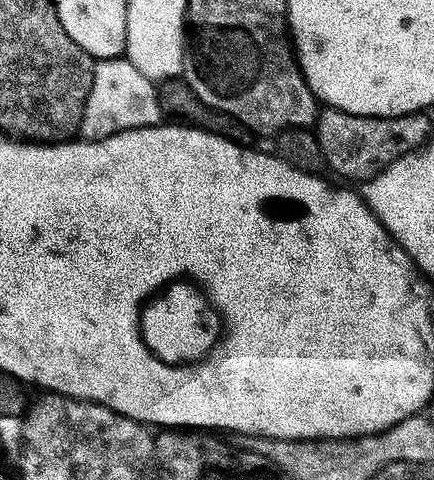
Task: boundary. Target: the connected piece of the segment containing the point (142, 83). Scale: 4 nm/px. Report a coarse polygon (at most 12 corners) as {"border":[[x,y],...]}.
{"border":[[126,57],[96,61],[78,133],[164,121],[156,83]]}

